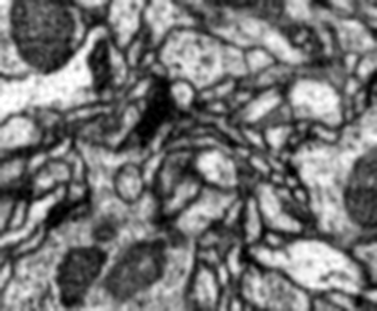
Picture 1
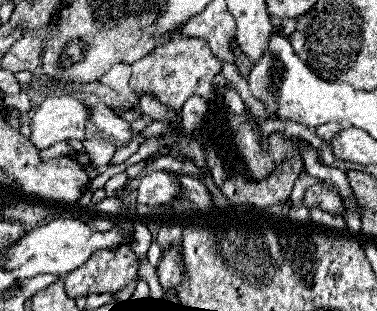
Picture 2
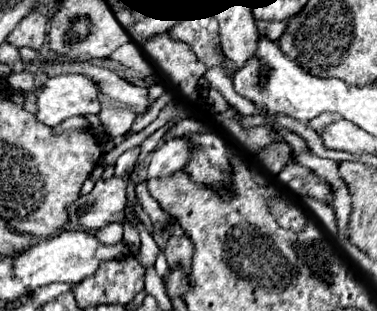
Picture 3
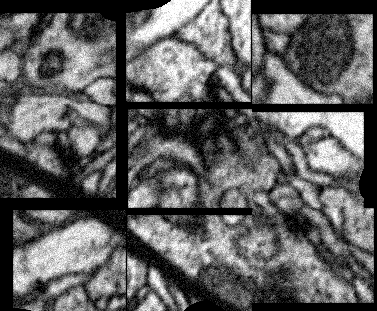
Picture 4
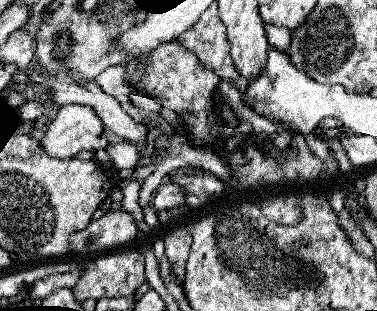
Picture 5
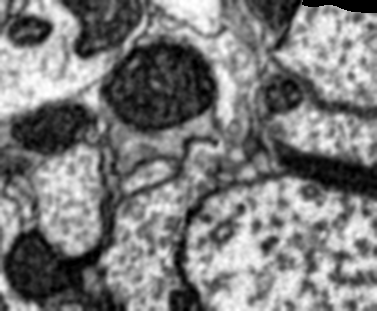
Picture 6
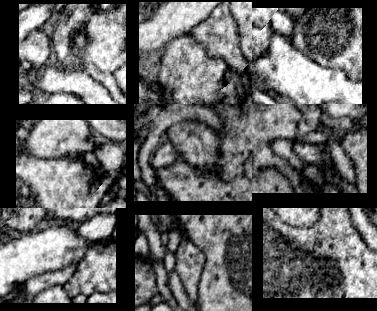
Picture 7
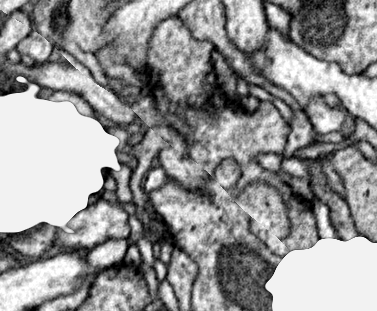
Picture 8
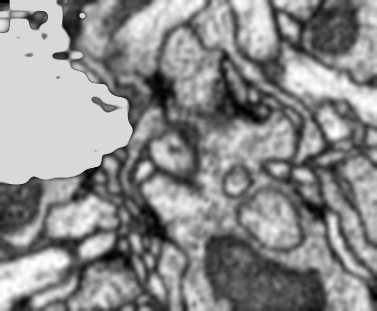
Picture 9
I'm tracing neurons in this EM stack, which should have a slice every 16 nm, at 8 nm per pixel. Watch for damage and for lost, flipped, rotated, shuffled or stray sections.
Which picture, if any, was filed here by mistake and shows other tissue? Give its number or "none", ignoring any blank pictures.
6

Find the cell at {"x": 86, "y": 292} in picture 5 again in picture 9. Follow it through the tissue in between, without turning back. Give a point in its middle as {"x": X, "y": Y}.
{"x": 108, "y": 284}

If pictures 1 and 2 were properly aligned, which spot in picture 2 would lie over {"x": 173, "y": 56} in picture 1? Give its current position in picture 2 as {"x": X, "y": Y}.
{"x": 203, "y": 67}

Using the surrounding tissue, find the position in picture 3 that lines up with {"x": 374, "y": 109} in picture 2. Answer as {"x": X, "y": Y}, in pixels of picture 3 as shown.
{"x": 367, "y": 103}

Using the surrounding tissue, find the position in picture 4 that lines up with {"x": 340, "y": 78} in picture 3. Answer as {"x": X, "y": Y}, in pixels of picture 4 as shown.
{"x": 339, "y": 94}

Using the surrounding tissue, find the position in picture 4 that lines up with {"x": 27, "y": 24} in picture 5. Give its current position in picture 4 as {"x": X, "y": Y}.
{"x": 15, "y": 45}

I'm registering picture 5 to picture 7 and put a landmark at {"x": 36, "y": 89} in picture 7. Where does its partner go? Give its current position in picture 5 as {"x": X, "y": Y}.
{"x": 47, "y": 101}

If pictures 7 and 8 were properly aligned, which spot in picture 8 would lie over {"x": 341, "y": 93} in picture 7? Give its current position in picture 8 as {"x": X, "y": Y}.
{"x": 336, "y": 86}

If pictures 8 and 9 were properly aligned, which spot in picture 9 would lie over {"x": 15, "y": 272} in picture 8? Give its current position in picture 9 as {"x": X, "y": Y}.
{"x": 4, "y": 264}

